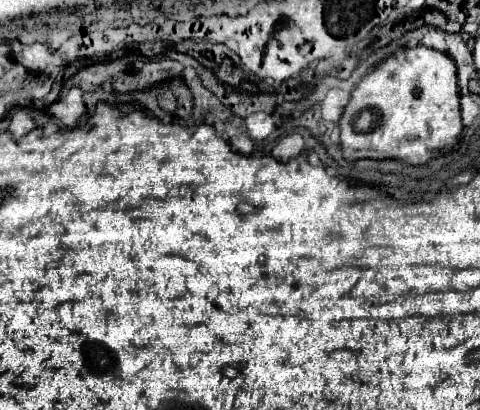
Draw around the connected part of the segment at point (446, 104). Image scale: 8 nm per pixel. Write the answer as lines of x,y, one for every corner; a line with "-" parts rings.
426,46
402,48
352,92
342,114
340,148
348,162
374,158
422,166
458,144
462,128
460,90
452,58

